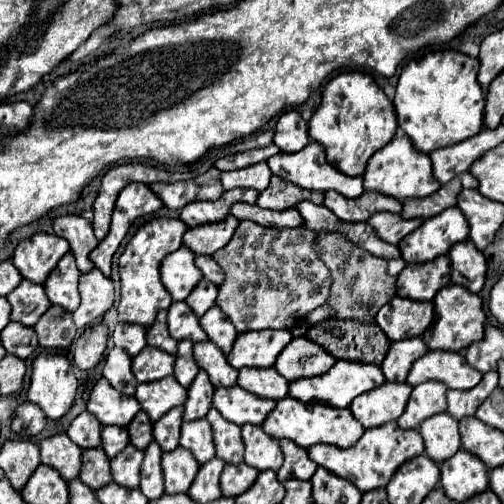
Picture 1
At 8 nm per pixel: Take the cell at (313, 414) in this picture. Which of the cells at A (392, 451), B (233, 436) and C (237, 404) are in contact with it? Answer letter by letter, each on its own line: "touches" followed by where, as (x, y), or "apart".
A: touches (337, 445)
B: apart
C: touches (268, 413)

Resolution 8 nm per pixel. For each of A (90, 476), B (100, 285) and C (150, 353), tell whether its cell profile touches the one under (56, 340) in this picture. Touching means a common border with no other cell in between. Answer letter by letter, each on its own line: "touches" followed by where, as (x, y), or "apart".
A: apart
B: touches (74, 322)
C: apart

